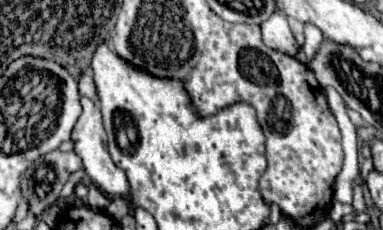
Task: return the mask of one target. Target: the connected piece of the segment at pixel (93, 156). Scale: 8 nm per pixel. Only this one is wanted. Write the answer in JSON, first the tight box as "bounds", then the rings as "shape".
{"bounds":[72,97,130,197],"shape":[[[80,97],[80,105],[82,105],[82,115],[76,123],[76,127],[72,129],[72,141],[74,141],[74,151],[76,155],[80,155],[80,159],[84,161],[84,169],[86,169],[86,175],[92,179],[92,183],[102,189],[106,195],[110,197],[116,197],[116,195],[130,195],[128,191],[128,179],[124,175],[122,169],[118,169],[108,153],[108,137],[106,137],[106,131],[104,131],[104,125],[102,125],[102,113],[100,113],[100,107],[90,99],[90,97]]]}

